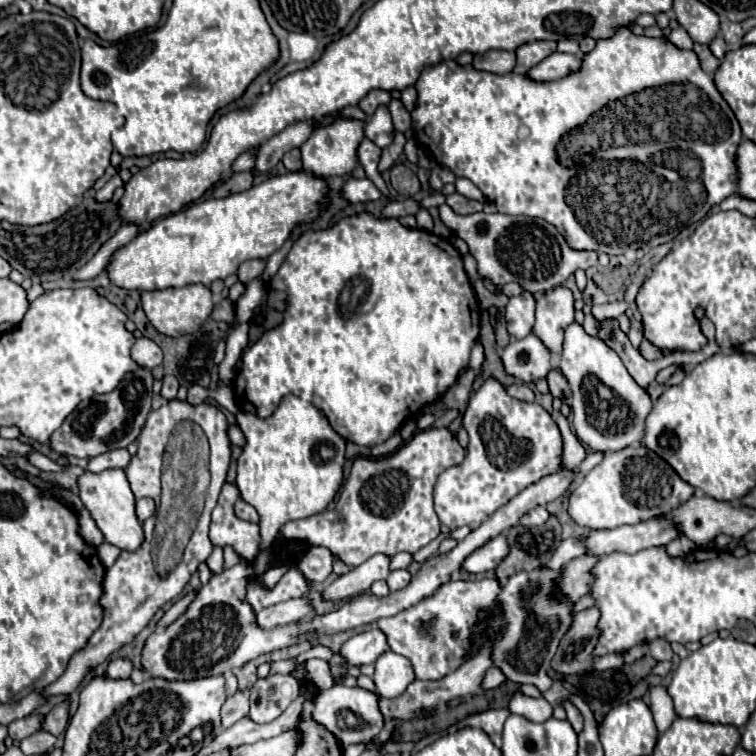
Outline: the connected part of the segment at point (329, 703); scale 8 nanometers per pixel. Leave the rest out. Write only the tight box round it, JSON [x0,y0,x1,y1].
[312,684,384,746]

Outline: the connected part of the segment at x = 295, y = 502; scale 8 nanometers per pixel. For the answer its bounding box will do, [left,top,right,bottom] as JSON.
[236,394,346,553]

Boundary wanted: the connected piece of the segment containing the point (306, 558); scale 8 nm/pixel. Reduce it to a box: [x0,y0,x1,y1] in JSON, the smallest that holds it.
[298,546,334,582]

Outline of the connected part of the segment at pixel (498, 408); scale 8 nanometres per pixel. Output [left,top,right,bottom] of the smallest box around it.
[434,378,562,530]

